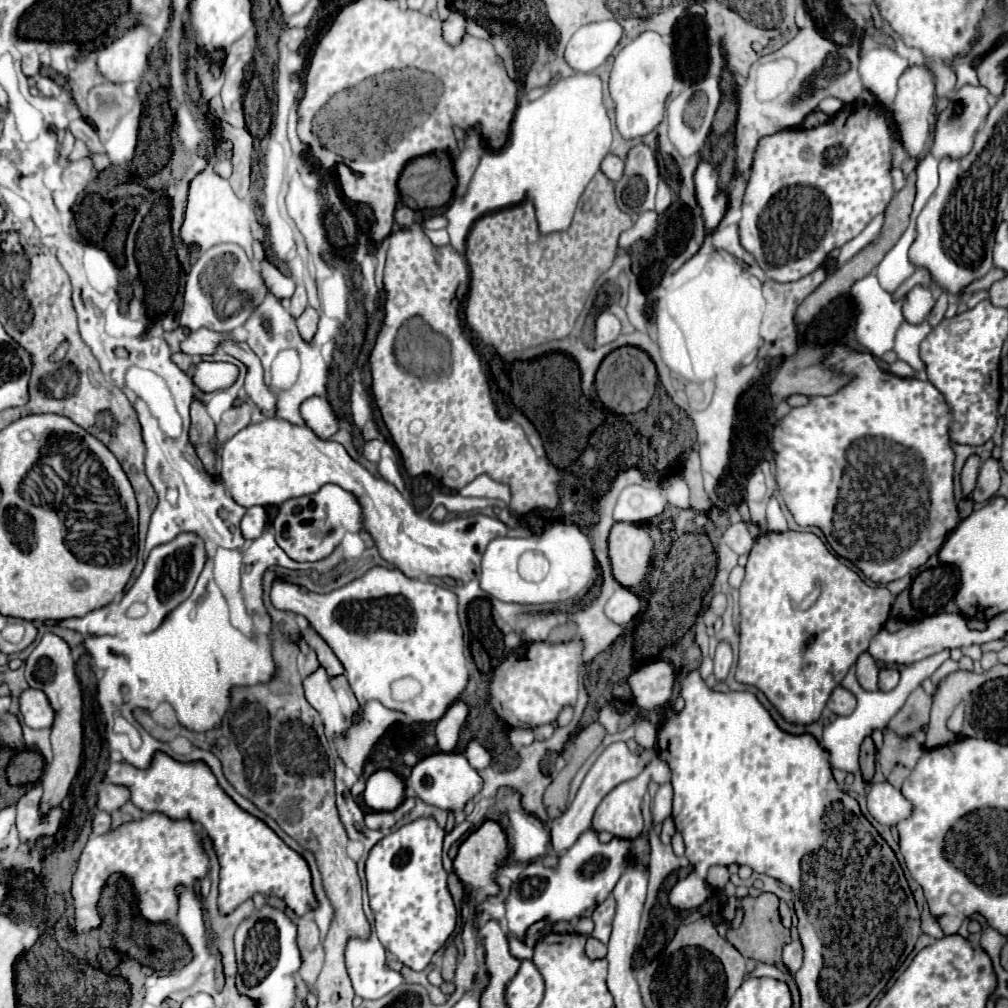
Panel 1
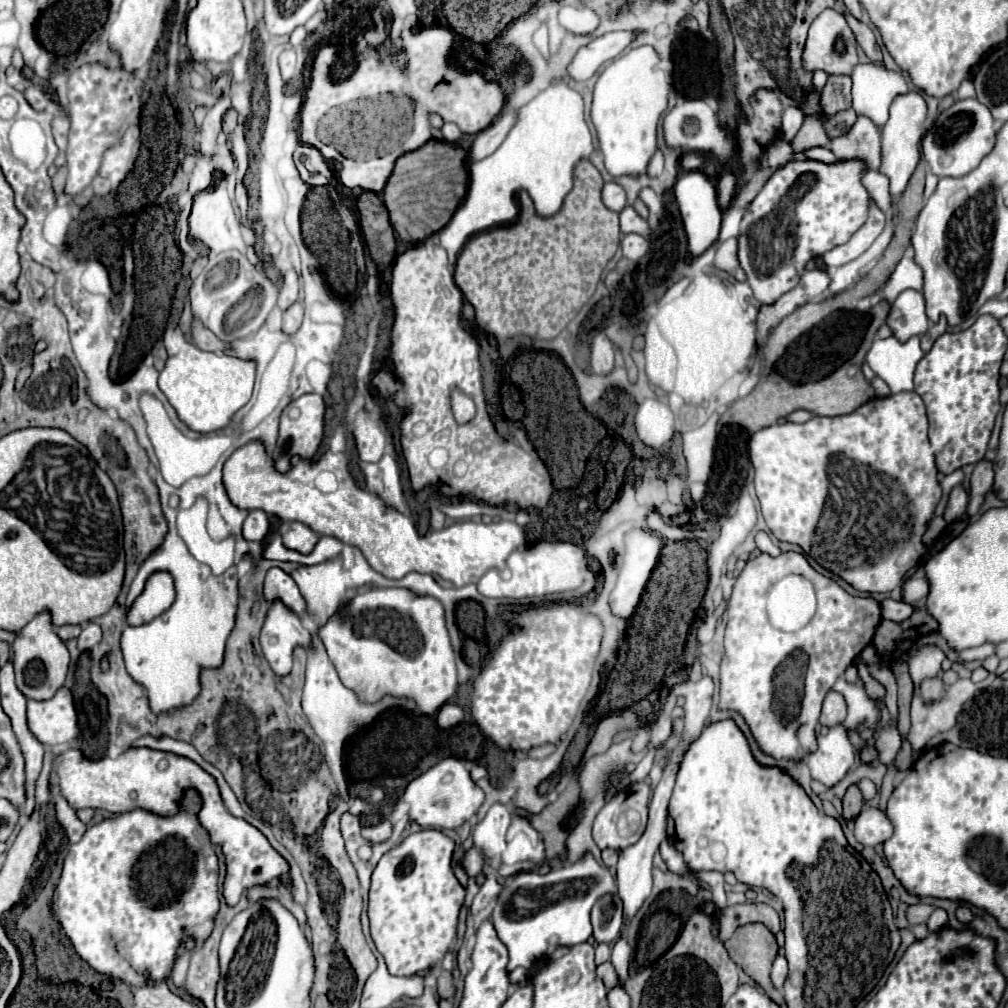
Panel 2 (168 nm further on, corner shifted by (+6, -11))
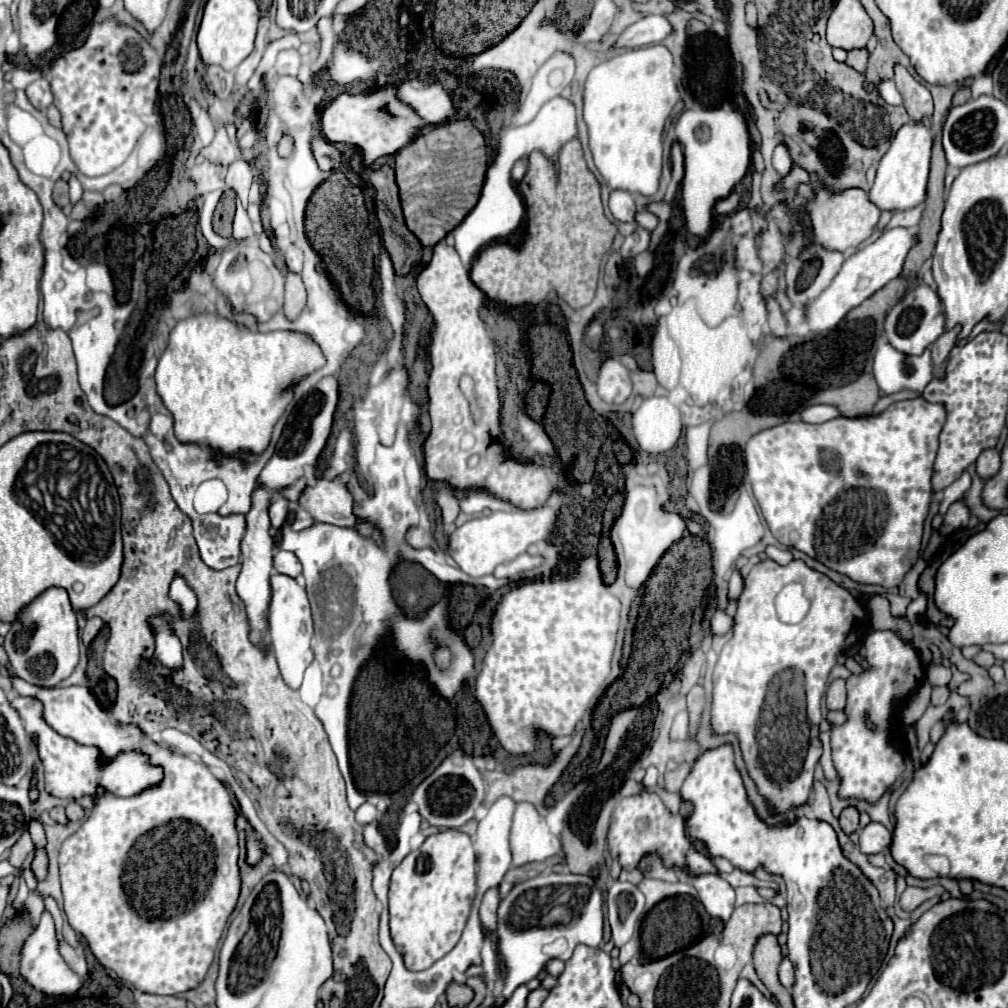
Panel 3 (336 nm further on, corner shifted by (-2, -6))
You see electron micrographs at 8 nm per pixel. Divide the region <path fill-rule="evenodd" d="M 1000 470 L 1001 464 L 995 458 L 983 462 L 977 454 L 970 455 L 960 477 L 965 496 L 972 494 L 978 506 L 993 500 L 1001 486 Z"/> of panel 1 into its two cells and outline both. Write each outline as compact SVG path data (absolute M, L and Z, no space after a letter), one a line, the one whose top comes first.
M977 454L970 455L968 460L966 460L963 469L961 469L961 484L965 496L969 497L972 490L975 489L977 477L981 468L983 461Z
M988 458L981 464L975 489L971 493L976 505L983 505L997 496L998 489L1001 486L1000 470L1001 464L995 458Z

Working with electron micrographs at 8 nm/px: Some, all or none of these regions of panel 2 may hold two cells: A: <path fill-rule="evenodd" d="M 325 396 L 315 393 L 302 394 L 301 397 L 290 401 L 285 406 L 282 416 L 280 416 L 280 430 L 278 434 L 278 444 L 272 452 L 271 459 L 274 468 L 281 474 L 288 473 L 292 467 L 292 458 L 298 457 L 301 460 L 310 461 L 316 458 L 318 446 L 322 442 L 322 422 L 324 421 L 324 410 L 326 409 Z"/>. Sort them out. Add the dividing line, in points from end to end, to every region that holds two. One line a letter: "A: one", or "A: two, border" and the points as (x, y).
A: one

